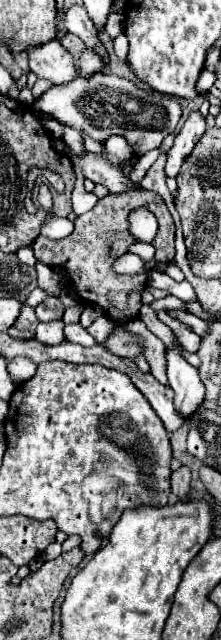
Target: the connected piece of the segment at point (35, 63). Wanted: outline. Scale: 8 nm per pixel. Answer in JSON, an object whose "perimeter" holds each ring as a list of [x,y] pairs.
{"perimeter":[[[50,41],[48,45],[38,45],[28,49],[30,71],[52,85],[66,85],[76,79],[78,71],[74,57],[60,45],[60,41]]]}

